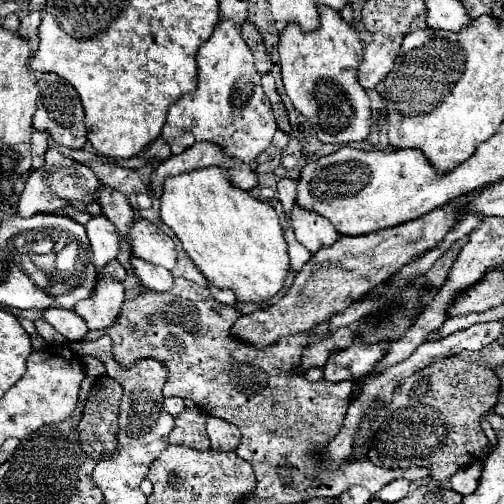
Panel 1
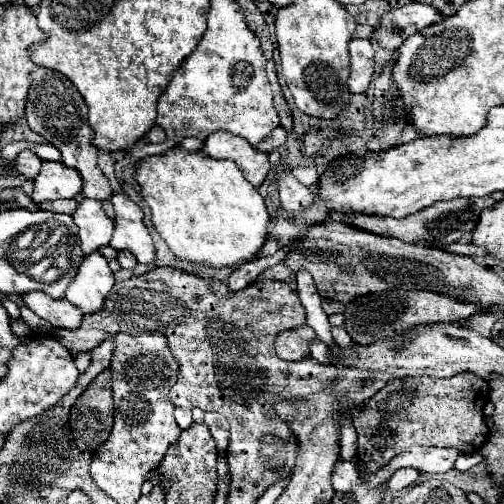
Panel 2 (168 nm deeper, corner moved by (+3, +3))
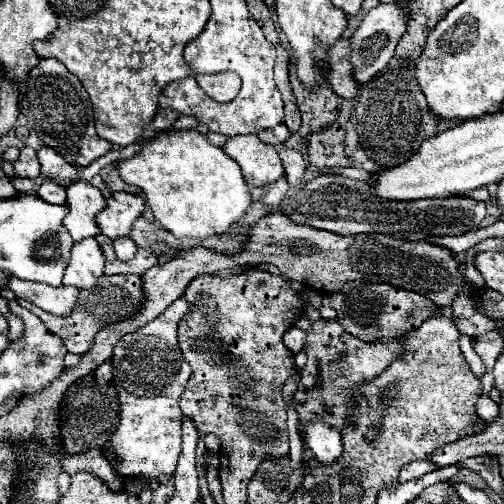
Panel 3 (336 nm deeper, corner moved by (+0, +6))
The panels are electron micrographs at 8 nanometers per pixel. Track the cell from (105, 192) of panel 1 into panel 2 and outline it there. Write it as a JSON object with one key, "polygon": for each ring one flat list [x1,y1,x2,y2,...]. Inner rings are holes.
{"polygon":[[37,67,31,73,31,89,27,97,25,119,35,133,43,135,51,145,55,145,61,151,63,163,67,167,73,167,81,173,85,197,95,199,99,203,111,201,113,189,107,177,97,167,97,147,91,143,93,129,87,125,87,105,79,95,79,91,75,89,75,85,65,75,57,71,49,71,45,67]]}

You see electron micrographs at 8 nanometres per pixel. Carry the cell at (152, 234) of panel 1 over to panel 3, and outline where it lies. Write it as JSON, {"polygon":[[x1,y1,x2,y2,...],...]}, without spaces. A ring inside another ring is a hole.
{"polygon":[[114,192,106,200,106,208,96,214,96,222,108,238,116,240,120,236,128,236,134,220,144,212,144,198,128,192]]}

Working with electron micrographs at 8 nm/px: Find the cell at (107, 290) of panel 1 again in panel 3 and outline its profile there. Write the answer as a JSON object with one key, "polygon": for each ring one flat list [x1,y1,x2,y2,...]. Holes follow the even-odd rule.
{"polygon":[[84,238,80,242,74,242,64,272,64,284,76,288,92,288,102,276,104,262,106,258,94,238]]}

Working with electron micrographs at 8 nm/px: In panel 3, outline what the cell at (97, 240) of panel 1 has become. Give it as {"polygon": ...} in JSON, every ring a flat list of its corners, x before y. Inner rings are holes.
{"polygon":[[78,180,66,188,66,204,70,212,66,214,62,224,74,240,100,234,100,228,96,226,94,216,100,210,104,210,106,200,98,188,94,188,84,180]]}

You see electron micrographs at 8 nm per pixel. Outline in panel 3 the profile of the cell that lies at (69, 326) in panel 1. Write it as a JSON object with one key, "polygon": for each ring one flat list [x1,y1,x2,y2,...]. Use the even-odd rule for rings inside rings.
{"polygon":[[10,278,8,286,16,294,16,298,24,298,38,308,56,314,56,316,68,316,72,312,72,306,78,298,78,290,74,286,50,286,42,282,30,282,20,278]]}

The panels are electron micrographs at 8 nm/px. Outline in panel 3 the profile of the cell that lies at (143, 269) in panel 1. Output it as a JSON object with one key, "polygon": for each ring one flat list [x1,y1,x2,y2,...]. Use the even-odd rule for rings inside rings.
{"polygon":[[116,238,114,240,114,252,118,256,118,260,132,260,136,254,136,244,130,238]]}

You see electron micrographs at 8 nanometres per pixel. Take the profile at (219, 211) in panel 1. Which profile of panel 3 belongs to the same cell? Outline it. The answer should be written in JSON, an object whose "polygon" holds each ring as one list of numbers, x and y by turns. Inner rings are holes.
{"polygon":[[170,128,166,132,158,132,142,144,138,154,118,164,118,174,126,184,134,184,146,194,146,202,150,204,154,218,176,238,208,238,212,234,226,234,252,204,240,166,224,154,222,148,212,146,210,140,198,130]]}

